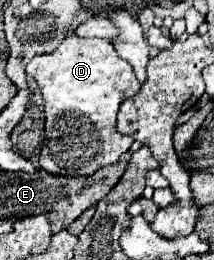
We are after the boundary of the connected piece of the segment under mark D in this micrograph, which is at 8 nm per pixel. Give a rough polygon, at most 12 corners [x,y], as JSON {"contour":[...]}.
{"contour":[[68,36],[26,74],[44,98],[40,168],[88,176],[134,142],[140,88],[106,38]]}

